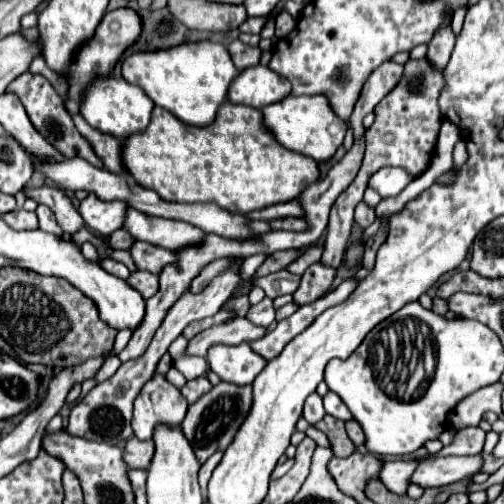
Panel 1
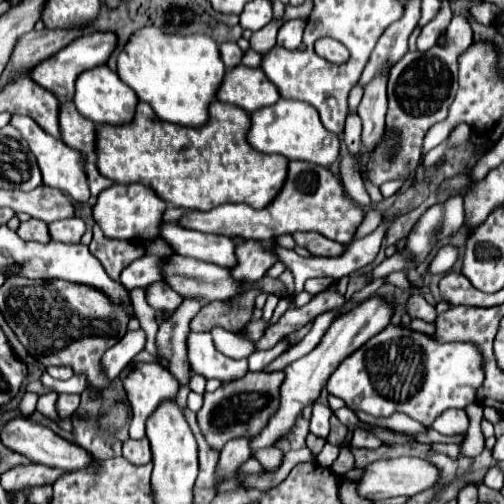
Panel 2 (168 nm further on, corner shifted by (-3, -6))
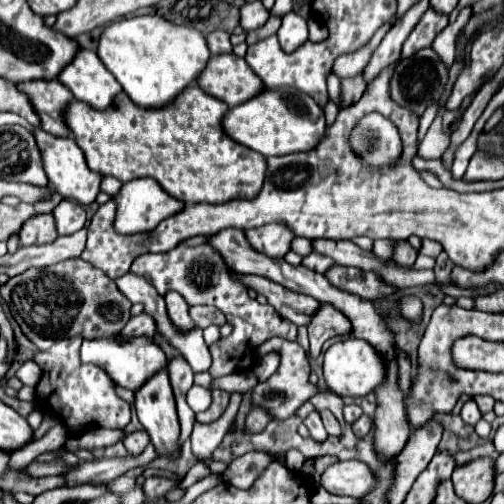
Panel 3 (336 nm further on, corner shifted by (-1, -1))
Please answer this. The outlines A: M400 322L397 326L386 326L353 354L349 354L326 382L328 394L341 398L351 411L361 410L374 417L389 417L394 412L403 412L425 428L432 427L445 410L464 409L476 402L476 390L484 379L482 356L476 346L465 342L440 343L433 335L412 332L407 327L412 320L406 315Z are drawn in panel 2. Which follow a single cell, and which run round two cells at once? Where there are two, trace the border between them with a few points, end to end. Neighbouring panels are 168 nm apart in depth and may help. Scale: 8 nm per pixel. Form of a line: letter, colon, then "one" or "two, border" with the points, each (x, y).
A: one

